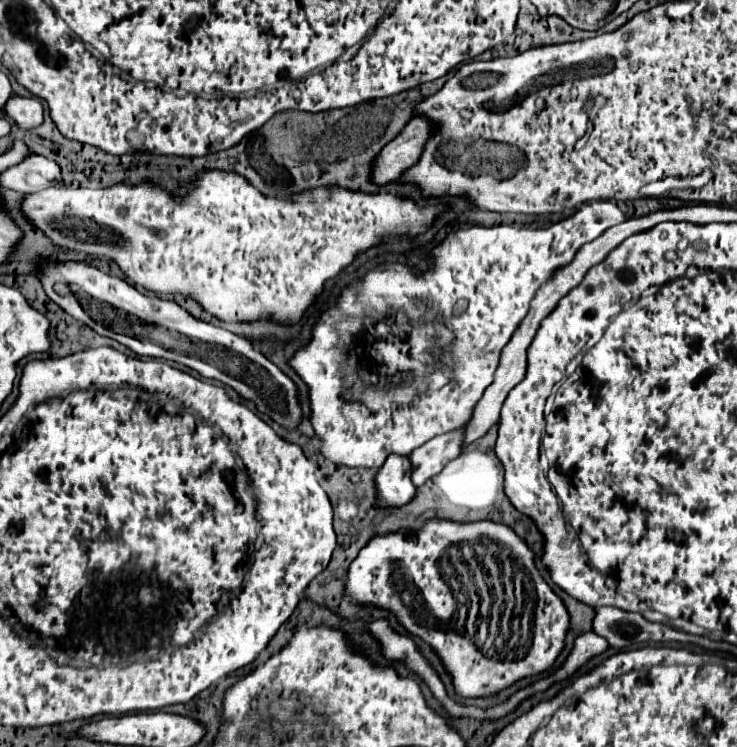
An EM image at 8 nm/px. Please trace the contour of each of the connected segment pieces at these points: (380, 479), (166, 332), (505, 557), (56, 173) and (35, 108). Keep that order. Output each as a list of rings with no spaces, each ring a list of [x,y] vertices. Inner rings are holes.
[[[389,454],[385,464],[379,468],[375,478],[379,490],[379,506],[403,506],[415,496],[415,486],[411,482],[411,462],[409,456]]]
[[[51,260],[43,266],[41,282],[47,296],[57,306],[61,306],[79,322],[93,328],[97,334],[121,342],[139,356],[173,360],[189,366],[203,378],[211,378],[231,386],[241,398],[251,400],[261,414],[267,414],[269,420],[287,430],[295,430],[301,424],[303,412],[297,398],[295,382],[259,350],[255,350],[247,338],[203,322],[175,302],[145,296],[125,280],[105,274],[99,268],[83,262],[61,264],[57,260]]]
[[[431,518],[415,534],[377,534],[351,562],[347,578],[345,600],[389,610],[411,636],[419,636],[433,648],[451,676],[455,692],[463,698],[491,698],[523,678],[549,670],[565,646],[569,614],[563,600],[543,580],[531,546],[511,528],[495,520],[465,524]]]
[[[37,154],[25,158],[17,166],[11,166],[1,174],[1,186],[23,194],[33,194],[61,182],[61,170],[57,162],[41,158]]]
[[[11,97],[4,106],[6,115],[24,131],[33,130],[43,122],[43,106],[36,97]]]

